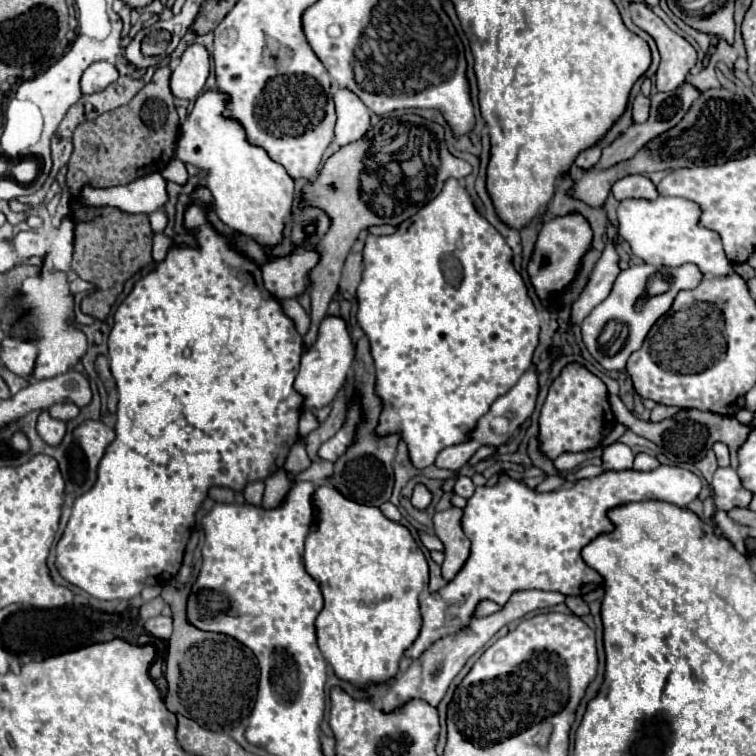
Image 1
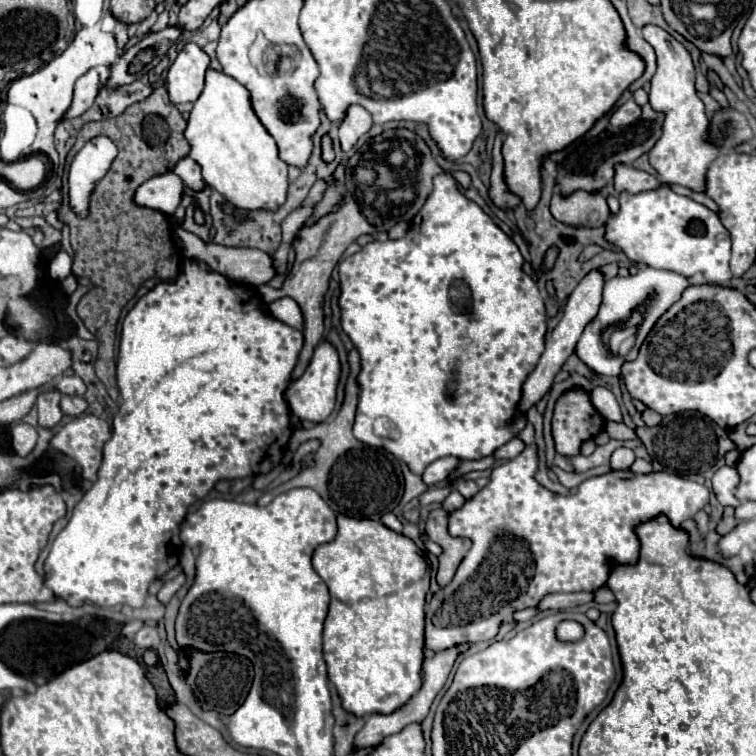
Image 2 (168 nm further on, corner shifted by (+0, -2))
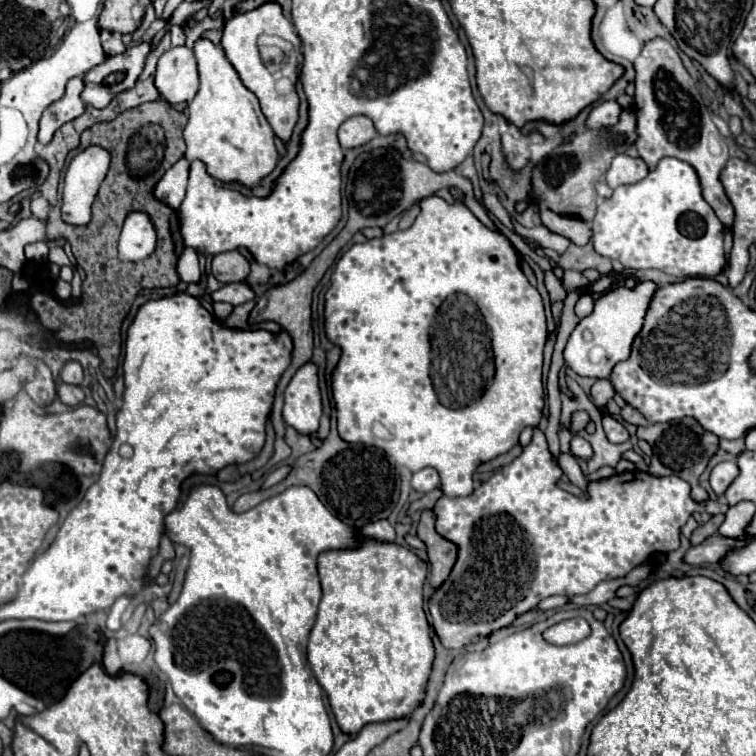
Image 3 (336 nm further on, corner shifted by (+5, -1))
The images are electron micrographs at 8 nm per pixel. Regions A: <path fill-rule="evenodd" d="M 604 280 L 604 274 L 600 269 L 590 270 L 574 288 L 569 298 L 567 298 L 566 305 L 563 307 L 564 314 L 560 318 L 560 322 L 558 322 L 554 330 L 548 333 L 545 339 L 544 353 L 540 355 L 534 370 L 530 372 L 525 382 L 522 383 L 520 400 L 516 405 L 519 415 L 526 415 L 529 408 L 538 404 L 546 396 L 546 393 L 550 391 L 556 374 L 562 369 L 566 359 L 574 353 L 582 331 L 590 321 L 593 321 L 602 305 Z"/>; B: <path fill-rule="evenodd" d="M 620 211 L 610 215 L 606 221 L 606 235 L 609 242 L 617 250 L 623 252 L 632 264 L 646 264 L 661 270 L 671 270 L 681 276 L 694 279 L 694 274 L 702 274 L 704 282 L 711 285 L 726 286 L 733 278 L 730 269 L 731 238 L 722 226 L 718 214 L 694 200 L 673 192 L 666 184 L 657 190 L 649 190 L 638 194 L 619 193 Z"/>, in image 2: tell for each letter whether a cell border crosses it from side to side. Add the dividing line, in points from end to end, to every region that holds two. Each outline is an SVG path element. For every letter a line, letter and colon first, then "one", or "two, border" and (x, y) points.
A: one
B: one

